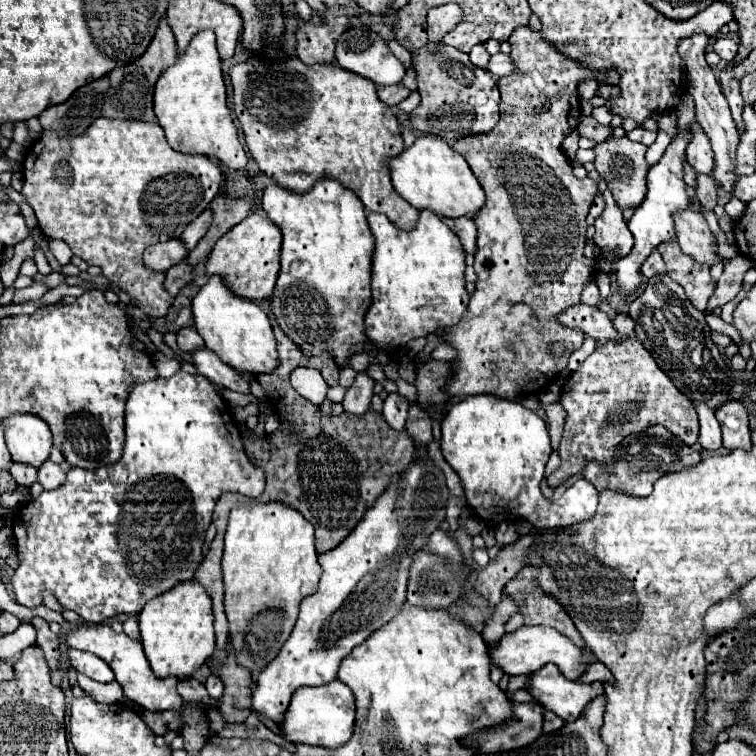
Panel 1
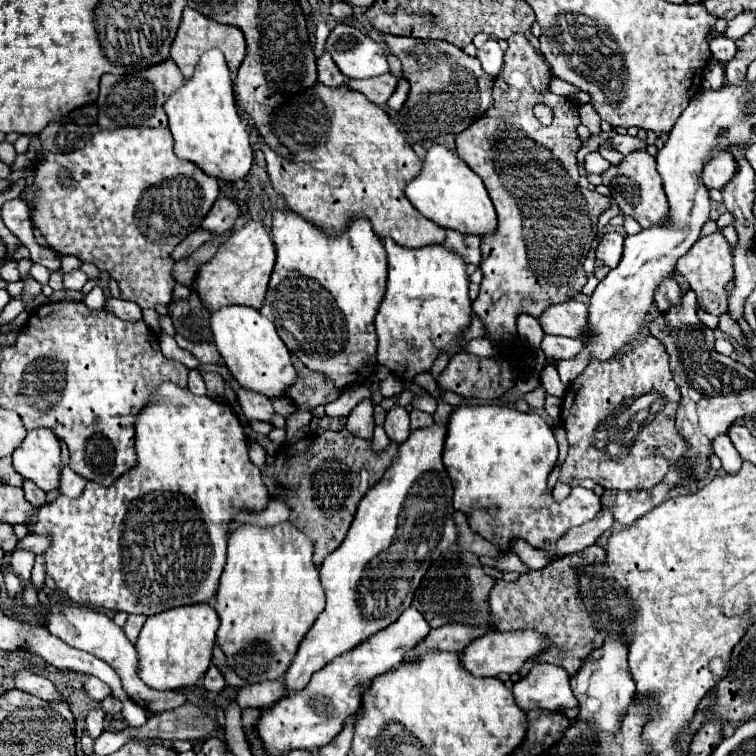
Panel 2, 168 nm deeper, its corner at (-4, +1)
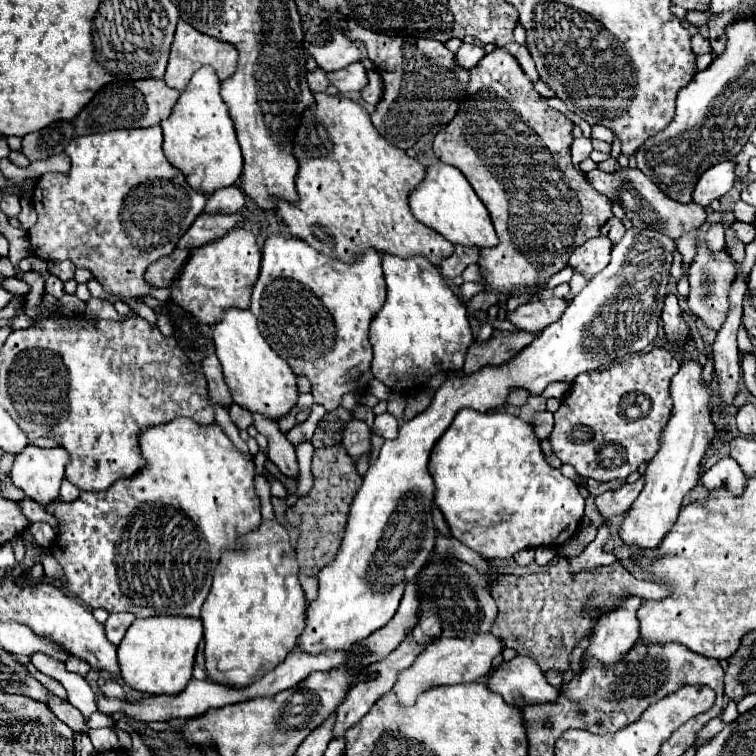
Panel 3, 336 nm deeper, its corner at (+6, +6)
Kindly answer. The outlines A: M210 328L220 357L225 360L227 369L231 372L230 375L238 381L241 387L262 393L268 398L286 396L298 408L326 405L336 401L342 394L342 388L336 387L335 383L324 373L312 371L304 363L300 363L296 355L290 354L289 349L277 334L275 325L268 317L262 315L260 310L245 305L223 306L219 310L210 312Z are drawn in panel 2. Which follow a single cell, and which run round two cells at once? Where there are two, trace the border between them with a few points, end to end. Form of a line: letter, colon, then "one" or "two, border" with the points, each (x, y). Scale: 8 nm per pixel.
A: two, border (290, 354), (289, 357), (296, 378), (283, 391), (284, 395)

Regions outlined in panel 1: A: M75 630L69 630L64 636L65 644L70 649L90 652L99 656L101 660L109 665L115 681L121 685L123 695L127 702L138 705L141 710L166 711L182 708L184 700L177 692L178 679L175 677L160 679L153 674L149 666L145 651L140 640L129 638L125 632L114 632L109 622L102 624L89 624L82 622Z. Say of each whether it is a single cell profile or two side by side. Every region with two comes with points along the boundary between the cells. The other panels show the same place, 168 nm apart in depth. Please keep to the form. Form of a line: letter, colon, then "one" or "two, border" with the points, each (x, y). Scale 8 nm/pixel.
A: one

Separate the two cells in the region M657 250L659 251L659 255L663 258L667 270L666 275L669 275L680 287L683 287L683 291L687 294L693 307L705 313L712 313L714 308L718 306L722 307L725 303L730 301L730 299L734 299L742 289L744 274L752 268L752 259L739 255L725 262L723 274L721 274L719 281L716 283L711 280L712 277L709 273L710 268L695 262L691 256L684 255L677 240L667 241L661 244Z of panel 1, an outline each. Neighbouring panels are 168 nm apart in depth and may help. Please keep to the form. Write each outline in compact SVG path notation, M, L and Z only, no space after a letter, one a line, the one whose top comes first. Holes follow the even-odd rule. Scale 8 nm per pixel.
M677 240L661 244L657 250L663 258L666 275L683 287L693 307L705 312L709 297L717 288L717 283L711 280L710 268L695 262L691 256L684 255Z
M739 255L732 260L726 261L723 274L717 282L717 288L709 297L705 313L712 313L714 308L722 307L725 303L734 299L742 289L744 274L752 268L752 259Z

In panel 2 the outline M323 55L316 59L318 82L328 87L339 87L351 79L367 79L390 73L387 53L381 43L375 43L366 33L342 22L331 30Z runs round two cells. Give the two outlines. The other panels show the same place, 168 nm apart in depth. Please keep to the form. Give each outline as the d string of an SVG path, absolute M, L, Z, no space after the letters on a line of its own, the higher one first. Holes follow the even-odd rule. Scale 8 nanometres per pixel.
M337 24L329 33L325 48L347 80L390 73L388 55L382 44L351 25Z
M323 51L323 55L316 59L316 69L318 74L318 82L323 83L328 87L339 87L346 84L347 79L343 73L339 71L337 65L333 61L333 57L327 52Z

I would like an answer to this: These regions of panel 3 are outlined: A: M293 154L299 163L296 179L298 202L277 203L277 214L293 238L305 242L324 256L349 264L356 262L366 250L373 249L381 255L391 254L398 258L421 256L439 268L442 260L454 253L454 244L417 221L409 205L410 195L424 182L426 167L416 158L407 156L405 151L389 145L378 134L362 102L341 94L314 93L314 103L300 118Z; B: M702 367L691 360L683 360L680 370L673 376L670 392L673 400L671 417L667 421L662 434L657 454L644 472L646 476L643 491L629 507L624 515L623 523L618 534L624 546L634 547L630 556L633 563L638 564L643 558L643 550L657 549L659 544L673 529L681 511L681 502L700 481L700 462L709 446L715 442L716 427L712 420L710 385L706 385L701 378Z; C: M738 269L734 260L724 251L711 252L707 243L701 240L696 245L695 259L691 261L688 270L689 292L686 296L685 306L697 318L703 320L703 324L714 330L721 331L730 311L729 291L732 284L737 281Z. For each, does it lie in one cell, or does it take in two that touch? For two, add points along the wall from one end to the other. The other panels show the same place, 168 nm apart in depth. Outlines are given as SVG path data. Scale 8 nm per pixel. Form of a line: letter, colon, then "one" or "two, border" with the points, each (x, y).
A: one
B: one
C: one

